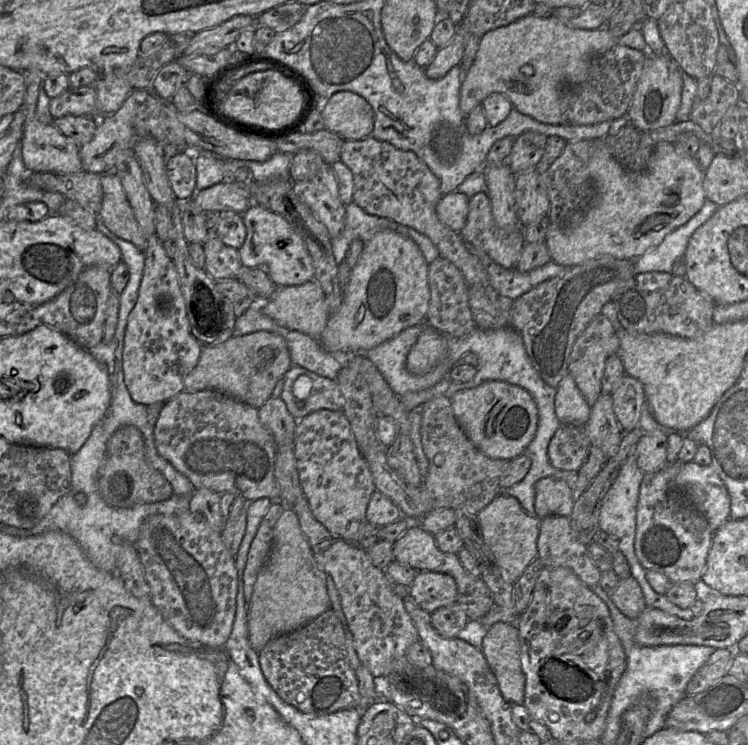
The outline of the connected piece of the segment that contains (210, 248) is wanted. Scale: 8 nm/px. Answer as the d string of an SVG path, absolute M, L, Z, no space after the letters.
M210 233L202 245L205 265L204 271L214 280L236 279L241 266L238 251L222 243Z

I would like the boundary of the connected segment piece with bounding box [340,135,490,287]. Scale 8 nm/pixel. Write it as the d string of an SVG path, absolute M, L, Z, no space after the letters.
M371 135L361 140L345 140L340 159L353 174L353 201L359 207L370 215L409 226L429 237L437 248L439 257L453 263L469 287L490 285L486 269L467 249L460 234L439 220L436 207L443 196L440 180L414 152L400 150Z

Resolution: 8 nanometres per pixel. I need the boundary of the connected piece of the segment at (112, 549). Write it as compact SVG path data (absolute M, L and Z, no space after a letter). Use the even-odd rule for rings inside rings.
M99 219L96 229L113 241L121 251L121 261L129 270L129 279L119 295L118 318L113 339L109 343L100 342L95 347L86 349L106 370L109 382L110 402L104 416L93 426L82 446L70 453L70 482L67 490L52 505L47 514L28 532L17 534L3 532L12 536L38 535L50 530L62 531L73 537L81 546L88 559L100 570L116 573L117 555L123 544L134 544L142 521L152 514L172 514L188 509L193 487L190 481L178 472L157 452L153 439L153 426L145 415L146 406L134 402L125 387L122 371L122 349L127 318L136 304L139 285L144 269L144 253L132 243L114 235ZM121 426L135 427L141 434L145 445L145 457L148 463L158 470L170 484L173 495L167 500L141 503L131 507L112 507L106 504L98 491L97 476L103 463L106 445L111 435Z

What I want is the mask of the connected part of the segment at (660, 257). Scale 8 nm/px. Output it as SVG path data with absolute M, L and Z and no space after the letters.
M706 200L702 208L686 224L680 226L656 247L634 260L635 274L646 272L670 273L675 260L684 258L692 234L717 210L718 206Z

